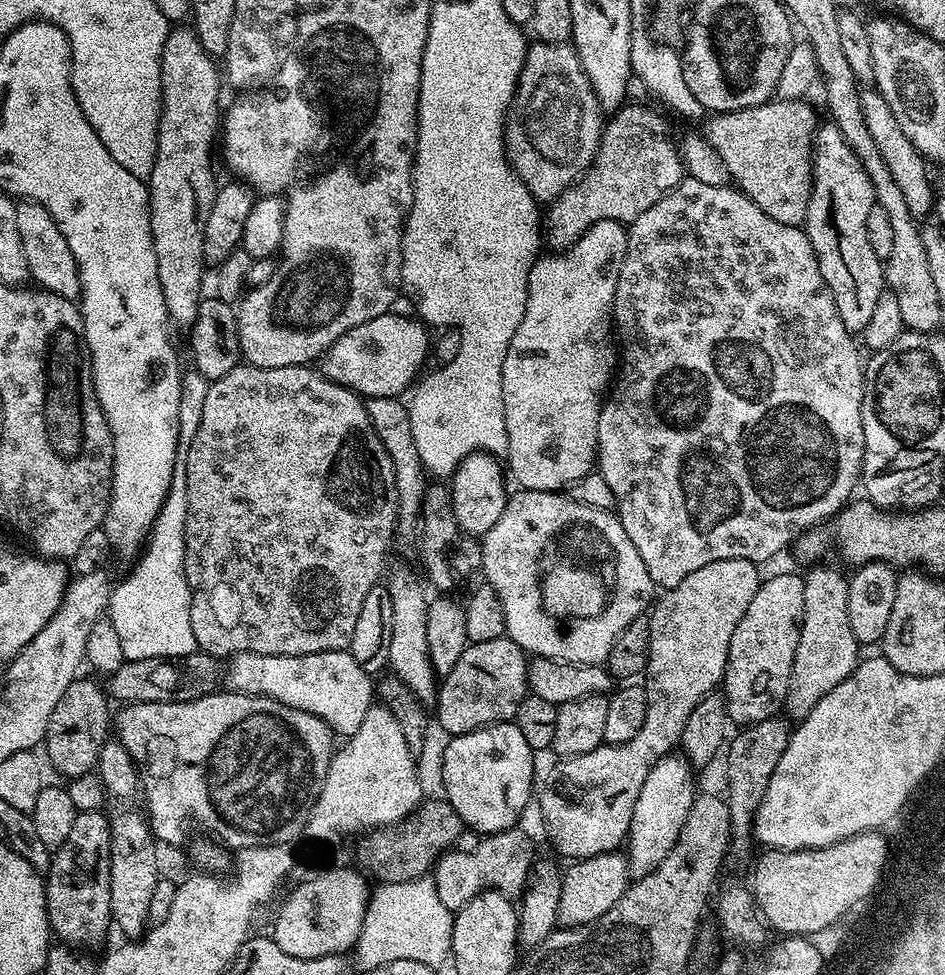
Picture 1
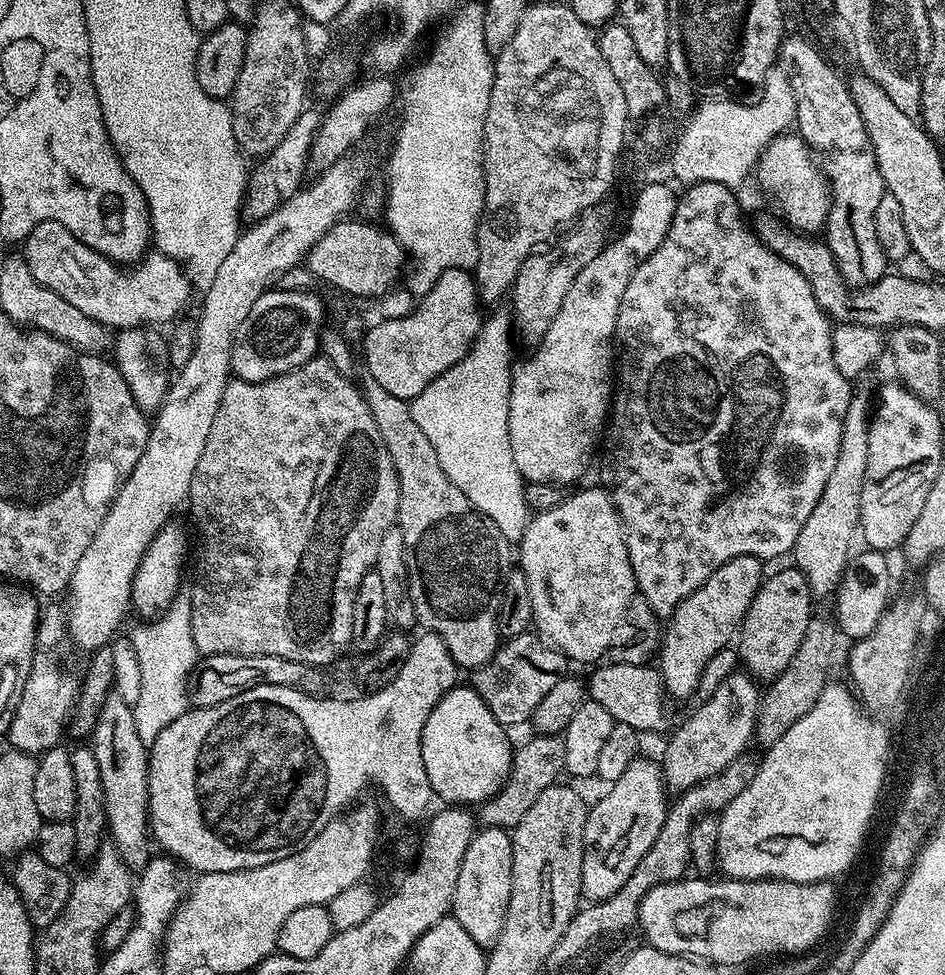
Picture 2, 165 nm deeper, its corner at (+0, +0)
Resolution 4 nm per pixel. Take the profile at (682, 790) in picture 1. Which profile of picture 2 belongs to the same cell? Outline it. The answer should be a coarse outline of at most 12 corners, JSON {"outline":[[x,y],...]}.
{"outline":[[726,678],[668,740],[679,794],[749,751],[761,689]]}

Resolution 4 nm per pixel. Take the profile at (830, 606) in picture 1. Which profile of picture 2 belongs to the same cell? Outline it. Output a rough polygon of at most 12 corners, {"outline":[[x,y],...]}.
{"outline":[[853,395],[838,463],[798,534],[813,597],[835,593],[853,555],[870,404]]}

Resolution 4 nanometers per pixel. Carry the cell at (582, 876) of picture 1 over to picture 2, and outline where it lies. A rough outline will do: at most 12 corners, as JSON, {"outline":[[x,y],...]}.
{"outline":[[637,758],[588,809],[581,893],[618,894],[646,858],[669,801]]}

